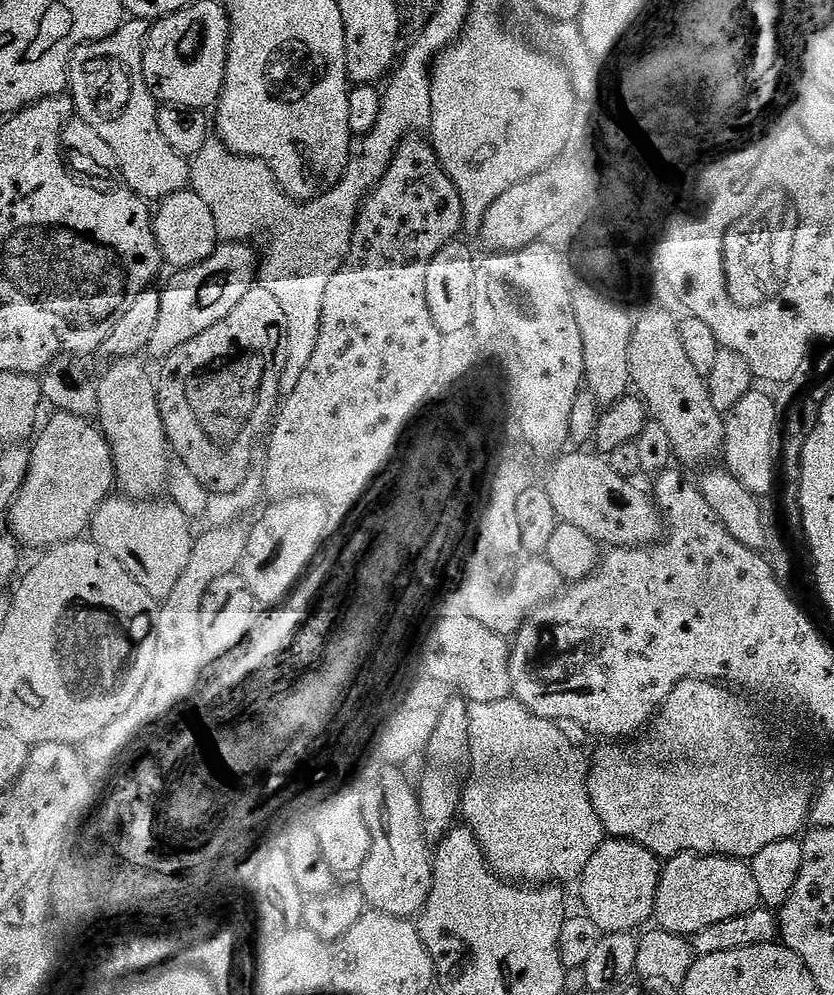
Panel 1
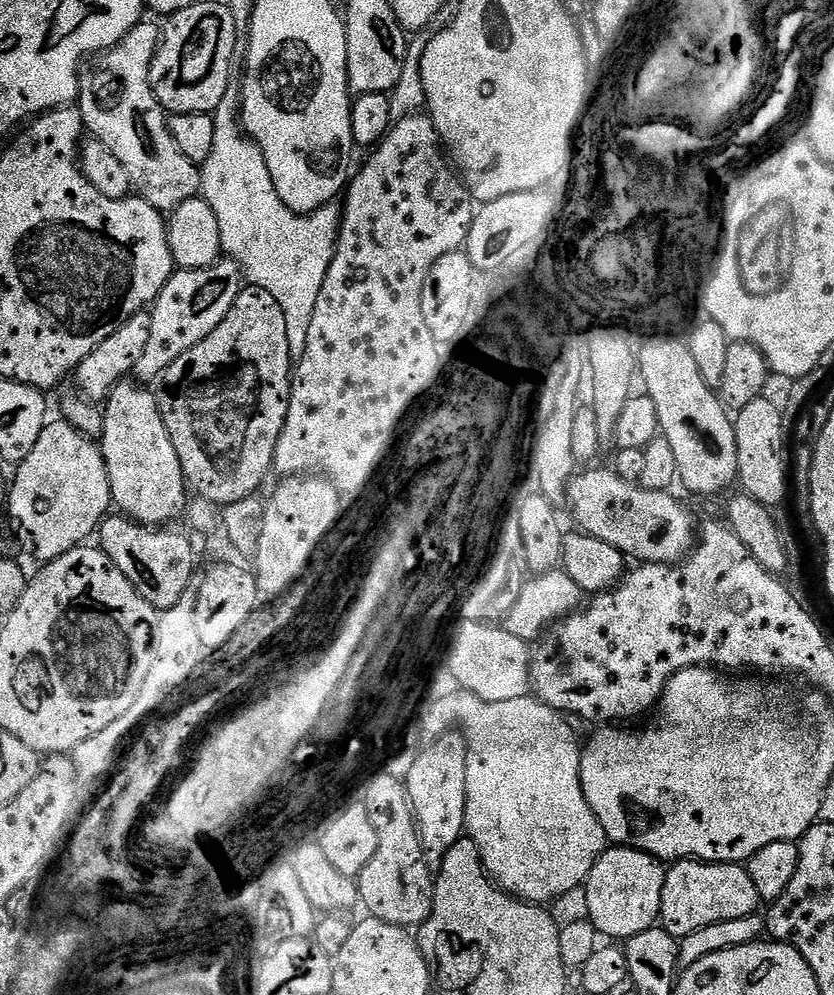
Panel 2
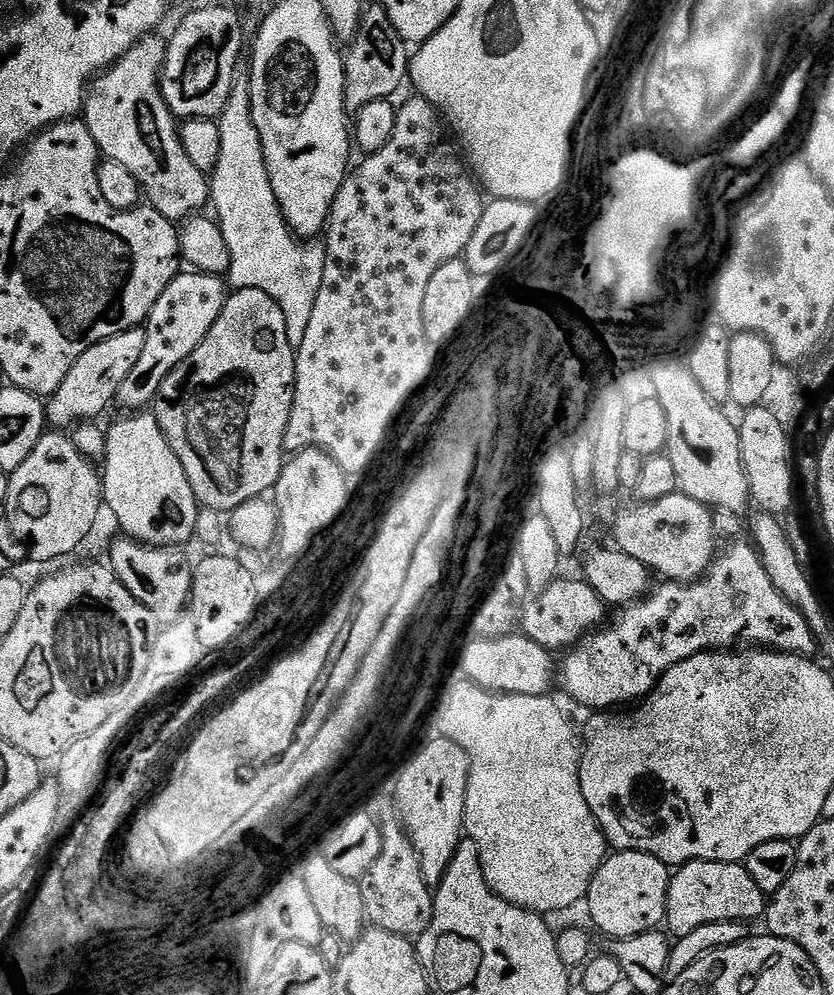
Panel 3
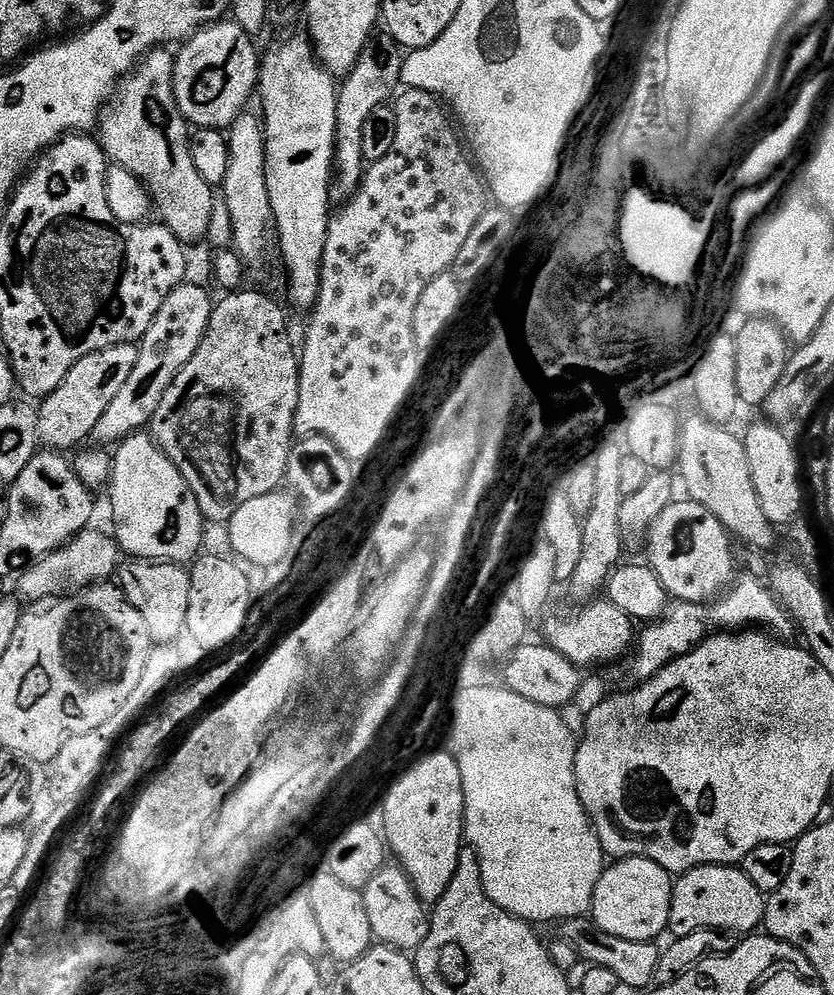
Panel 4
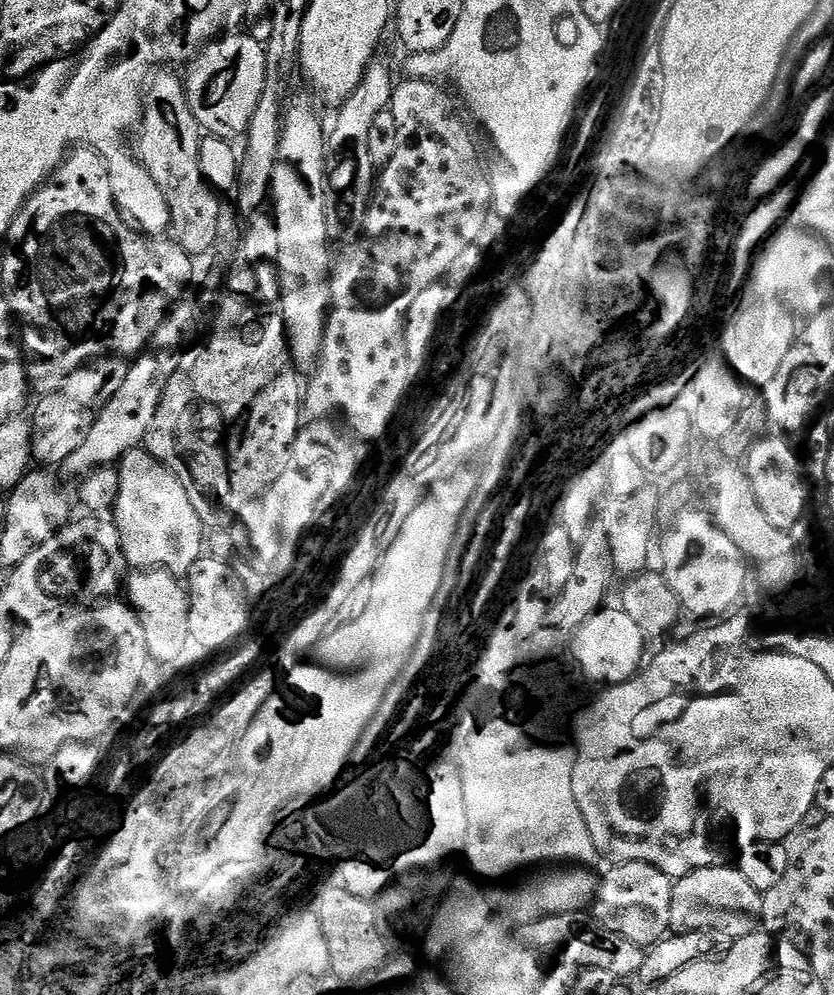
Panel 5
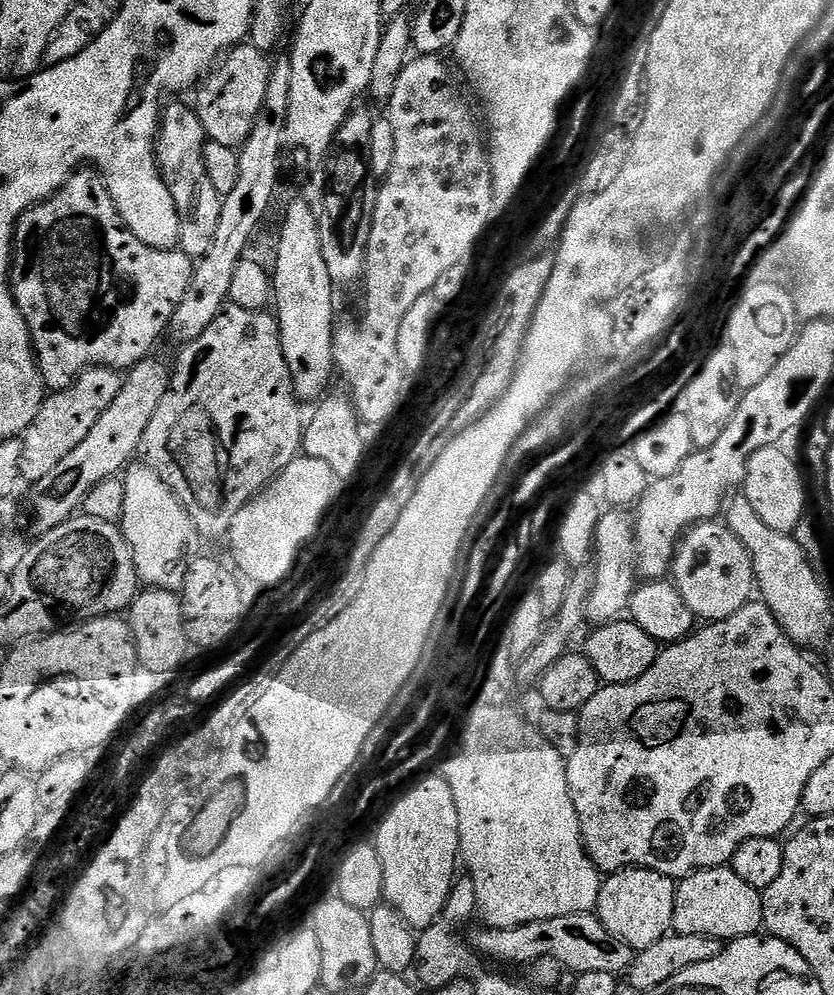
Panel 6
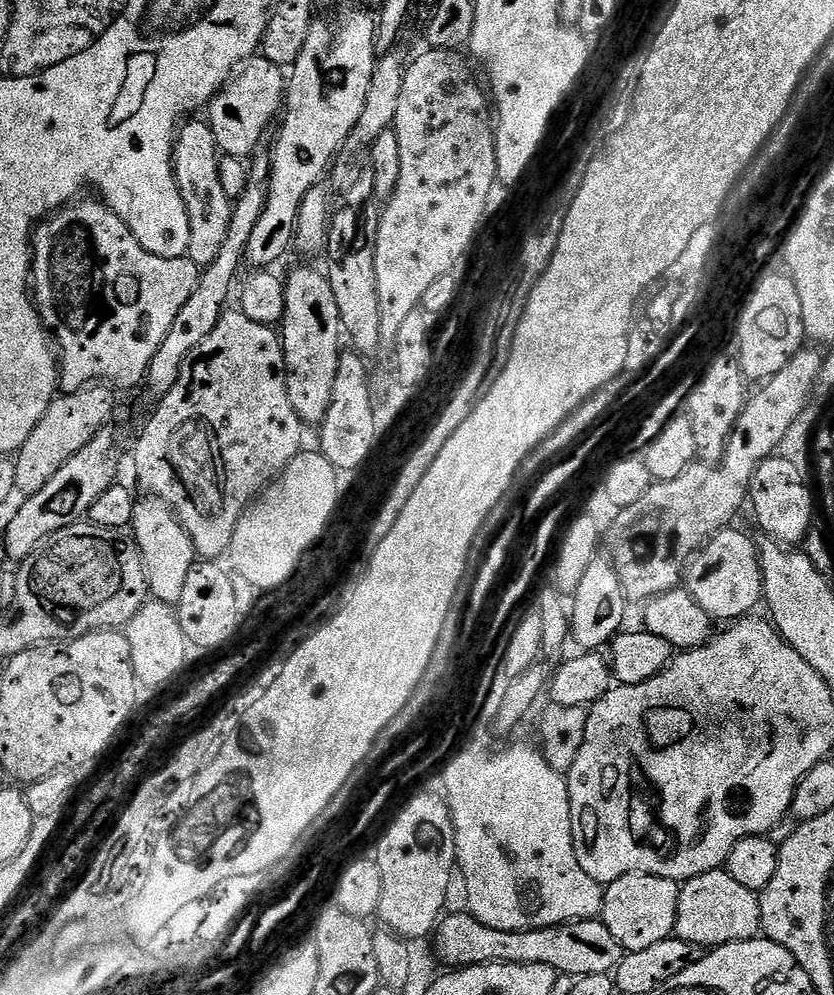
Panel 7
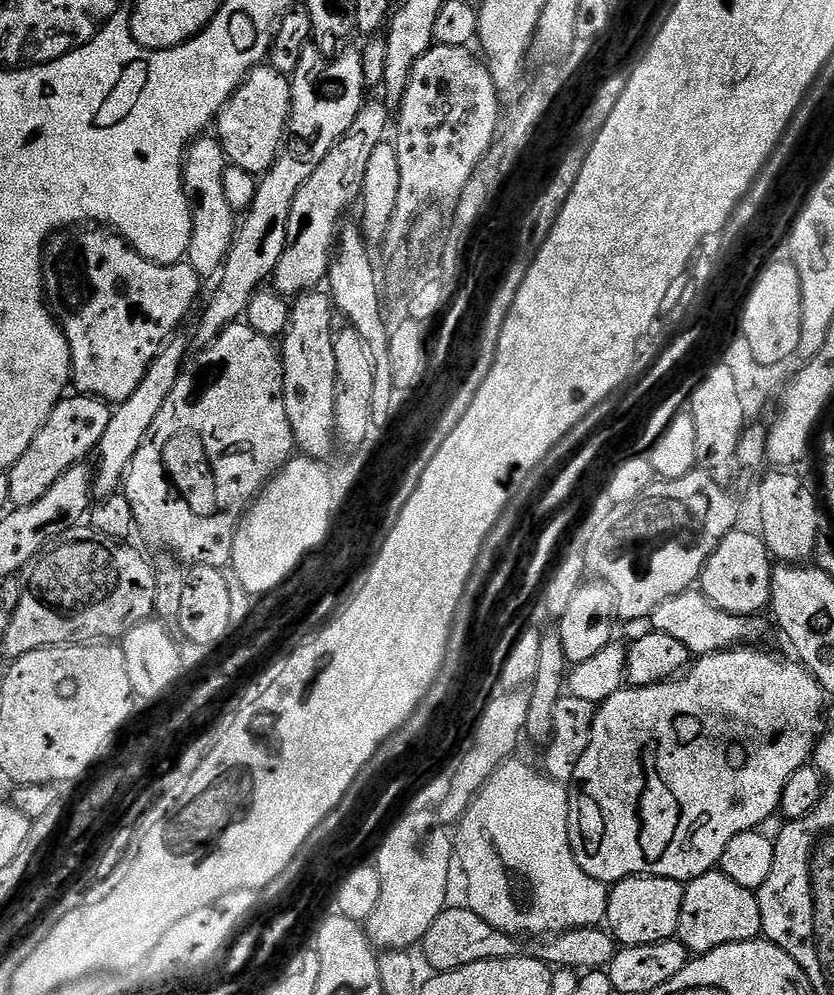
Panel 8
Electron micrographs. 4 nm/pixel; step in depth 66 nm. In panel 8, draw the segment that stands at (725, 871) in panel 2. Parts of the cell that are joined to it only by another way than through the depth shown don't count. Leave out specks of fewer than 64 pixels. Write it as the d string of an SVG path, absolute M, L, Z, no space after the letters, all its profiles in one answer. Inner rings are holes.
M713 870L684 884L682 914L678 914L676 936L688 947L689 953L703 954L718 946L757 939L761 935L762 914L757 893L730 882L726 874Z

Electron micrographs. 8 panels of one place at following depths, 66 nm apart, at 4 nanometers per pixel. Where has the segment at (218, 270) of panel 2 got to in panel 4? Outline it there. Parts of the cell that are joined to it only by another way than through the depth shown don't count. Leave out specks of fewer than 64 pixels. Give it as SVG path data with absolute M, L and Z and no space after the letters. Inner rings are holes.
M185 282L172 291L170 298L162 302L162 310L150 322L150 330L138 342L140 353L138 362L134 362L134 371L130 379L118 390L114 402L110 402L106 414L102 414L98 426L94 426L91 439L100 446L115 446L127 436L147 429L158 410L158 402L162 402L162 394L170 386L170 382L194 358L198 346L208 329L212 317L214 299L200 284Z

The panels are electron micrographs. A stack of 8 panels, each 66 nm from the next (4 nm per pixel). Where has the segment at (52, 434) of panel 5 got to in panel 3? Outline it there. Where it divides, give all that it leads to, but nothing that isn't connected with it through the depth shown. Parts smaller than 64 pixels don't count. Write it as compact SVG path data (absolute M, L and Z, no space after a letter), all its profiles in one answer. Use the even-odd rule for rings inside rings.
M143 327L131 328L122 334L114 334L106 338L106 342L98 342L98 346L90 346L74 366L70 366L70 374L62 381L62 386L53 396L46 400L46 420L53 429L68 430L81 422L92 422L107 410L119 397L122 382L134 370L138 357L146 347L146 334Z

